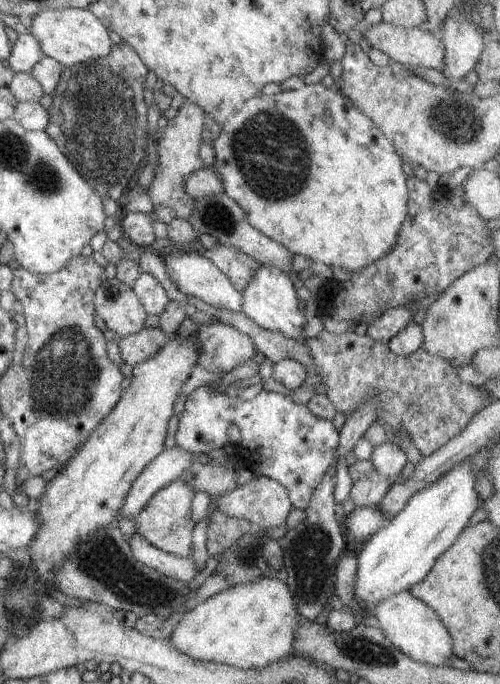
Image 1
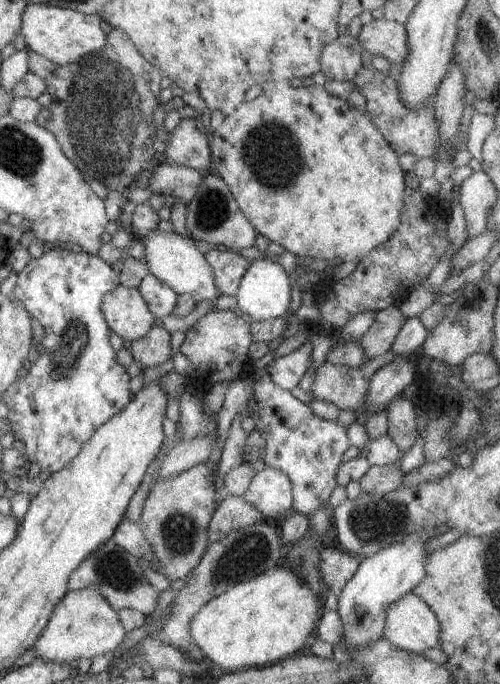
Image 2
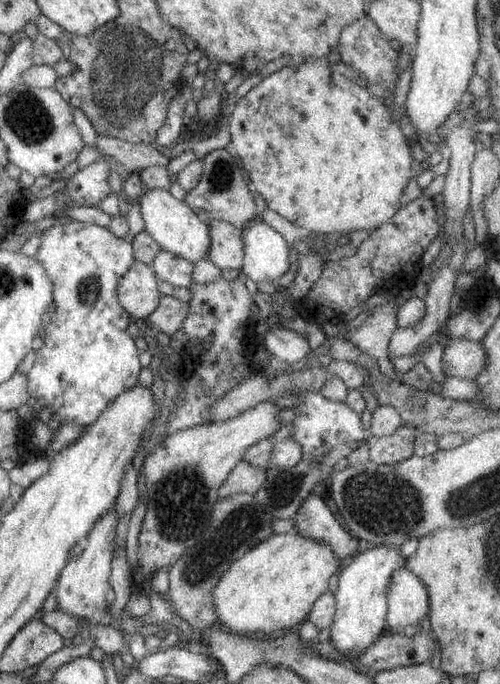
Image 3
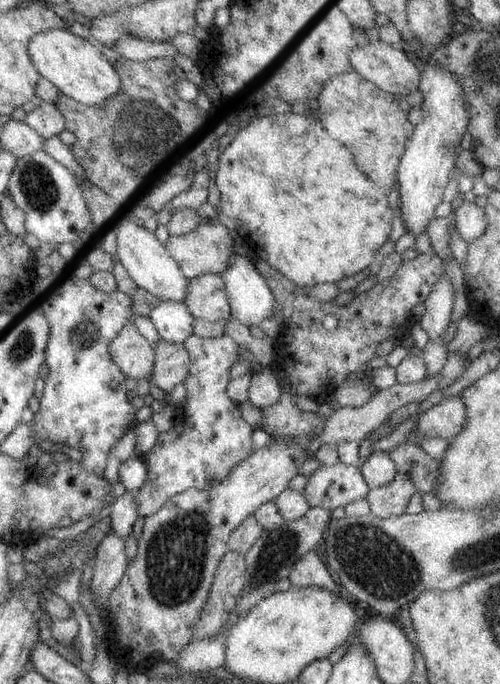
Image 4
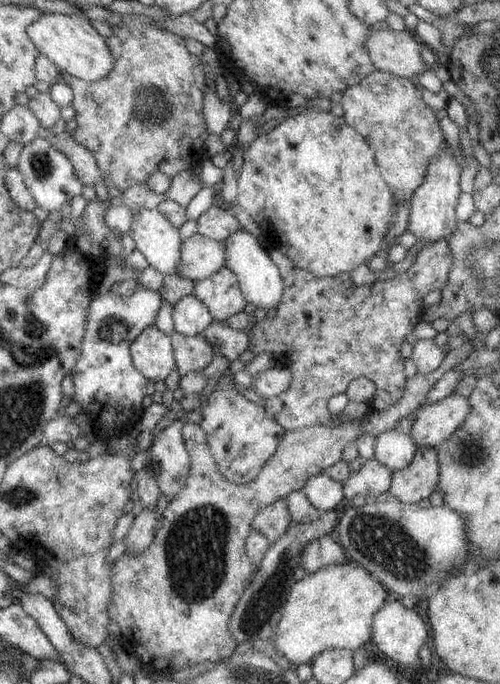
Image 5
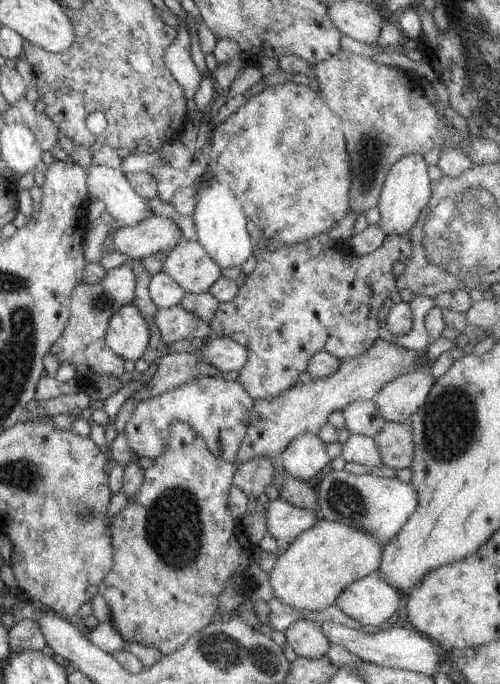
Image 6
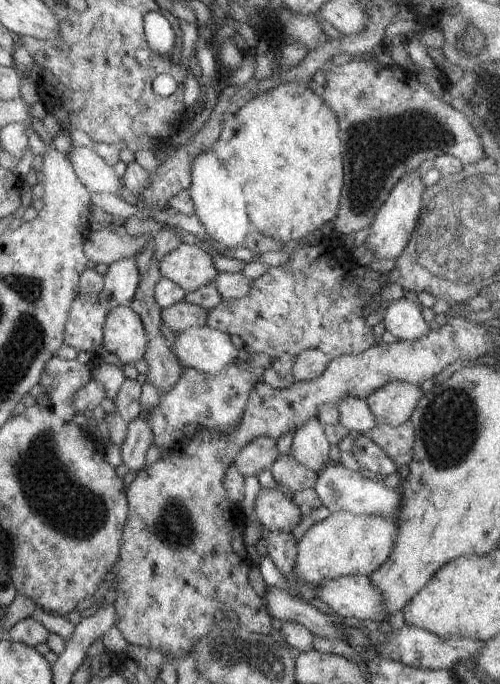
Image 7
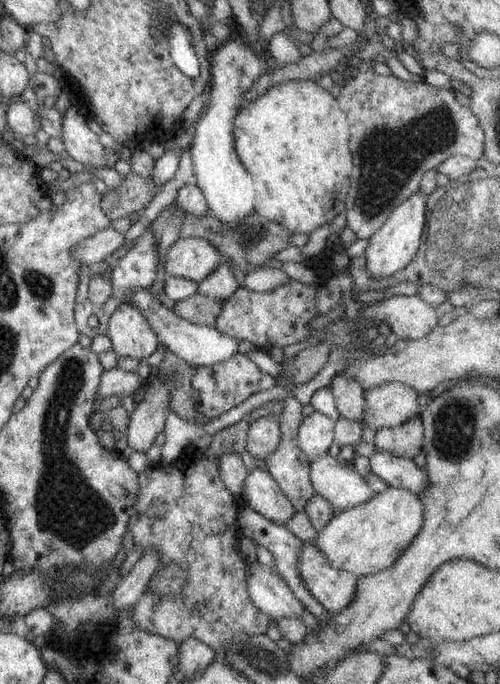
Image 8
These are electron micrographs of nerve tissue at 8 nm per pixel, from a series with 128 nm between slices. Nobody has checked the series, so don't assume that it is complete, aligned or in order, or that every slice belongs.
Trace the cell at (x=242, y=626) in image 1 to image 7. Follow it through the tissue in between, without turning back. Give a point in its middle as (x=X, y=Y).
(x=344, y=545)

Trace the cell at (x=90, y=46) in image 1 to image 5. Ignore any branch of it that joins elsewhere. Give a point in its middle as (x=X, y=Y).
(x=74, y=48)

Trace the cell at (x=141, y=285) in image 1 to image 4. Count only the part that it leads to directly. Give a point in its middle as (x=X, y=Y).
(x=172, y=321)

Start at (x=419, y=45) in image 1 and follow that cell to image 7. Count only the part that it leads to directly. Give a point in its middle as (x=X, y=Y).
(x=344, y=13)

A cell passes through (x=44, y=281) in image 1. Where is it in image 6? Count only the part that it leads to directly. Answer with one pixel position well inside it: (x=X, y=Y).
(x=83, y=344)

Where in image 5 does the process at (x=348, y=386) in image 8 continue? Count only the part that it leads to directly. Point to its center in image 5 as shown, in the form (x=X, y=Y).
(x=395, y=450)

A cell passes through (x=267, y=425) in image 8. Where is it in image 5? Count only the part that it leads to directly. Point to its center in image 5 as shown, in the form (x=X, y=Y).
(x=272, y=521)

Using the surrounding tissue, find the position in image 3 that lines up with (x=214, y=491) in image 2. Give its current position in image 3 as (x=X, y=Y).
(x=218, y=466)

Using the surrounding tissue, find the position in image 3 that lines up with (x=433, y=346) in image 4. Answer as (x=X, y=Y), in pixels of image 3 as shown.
(x=436, y=287)

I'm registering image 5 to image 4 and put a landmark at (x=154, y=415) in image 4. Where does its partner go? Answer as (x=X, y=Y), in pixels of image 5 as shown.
(x=173, y=408)

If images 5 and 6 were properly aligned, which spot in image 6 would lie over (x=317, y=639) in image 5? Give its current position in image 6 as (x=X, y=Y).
(x=297, y=611)

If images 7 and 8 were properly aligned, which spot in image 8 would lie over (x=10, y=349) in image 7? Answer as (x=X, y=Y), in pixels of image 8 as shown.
(x=17, y=343)

